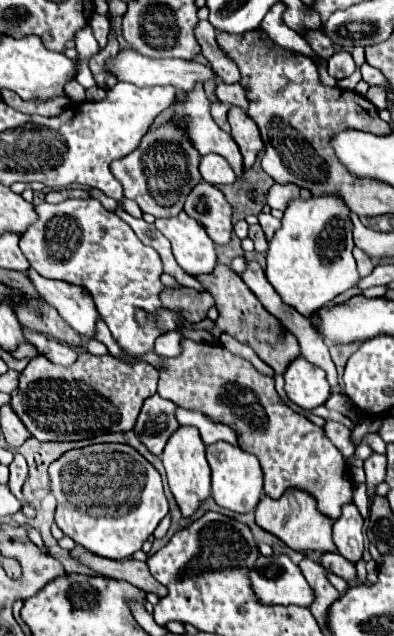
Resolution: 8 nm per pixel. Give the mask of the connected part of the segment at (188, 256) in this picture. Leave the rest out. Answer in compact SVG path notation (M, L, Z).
M186 212L174 218L156 218L156 228L170 240L172 254L178 266L190 276L210 274L216 266L216 250L214 242L208 234L188 218Z

